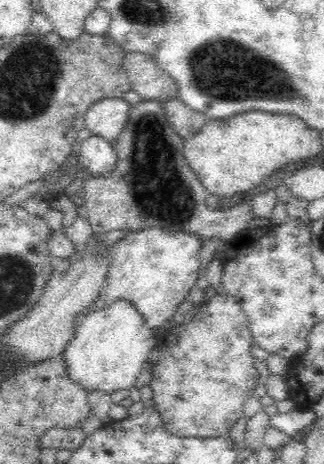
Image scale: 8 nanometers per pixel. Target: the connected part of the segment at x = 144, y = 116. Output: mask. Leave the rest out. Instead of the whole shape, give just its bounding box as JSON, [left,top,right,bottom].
[82,100,254,246]

